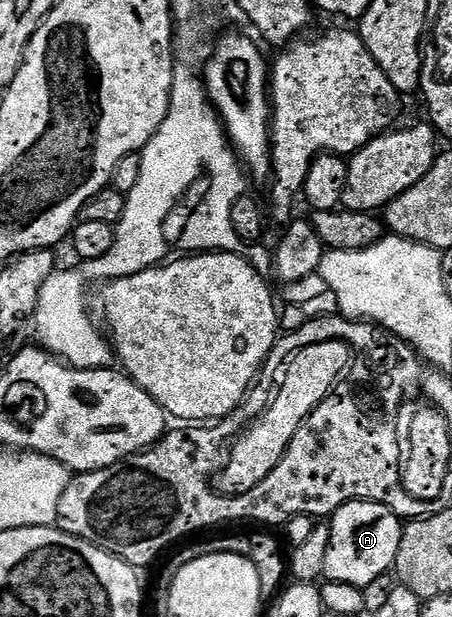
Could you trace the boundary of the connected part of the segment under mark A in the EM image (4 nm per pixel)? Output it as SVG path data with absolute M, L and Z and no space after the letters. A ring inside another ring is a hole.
M352 500L334 512L328 521L331 542L327 546L325 580L347 582L364 590L375 578L386 575L393 568L399 554L403 521L391 509L370 500Z

